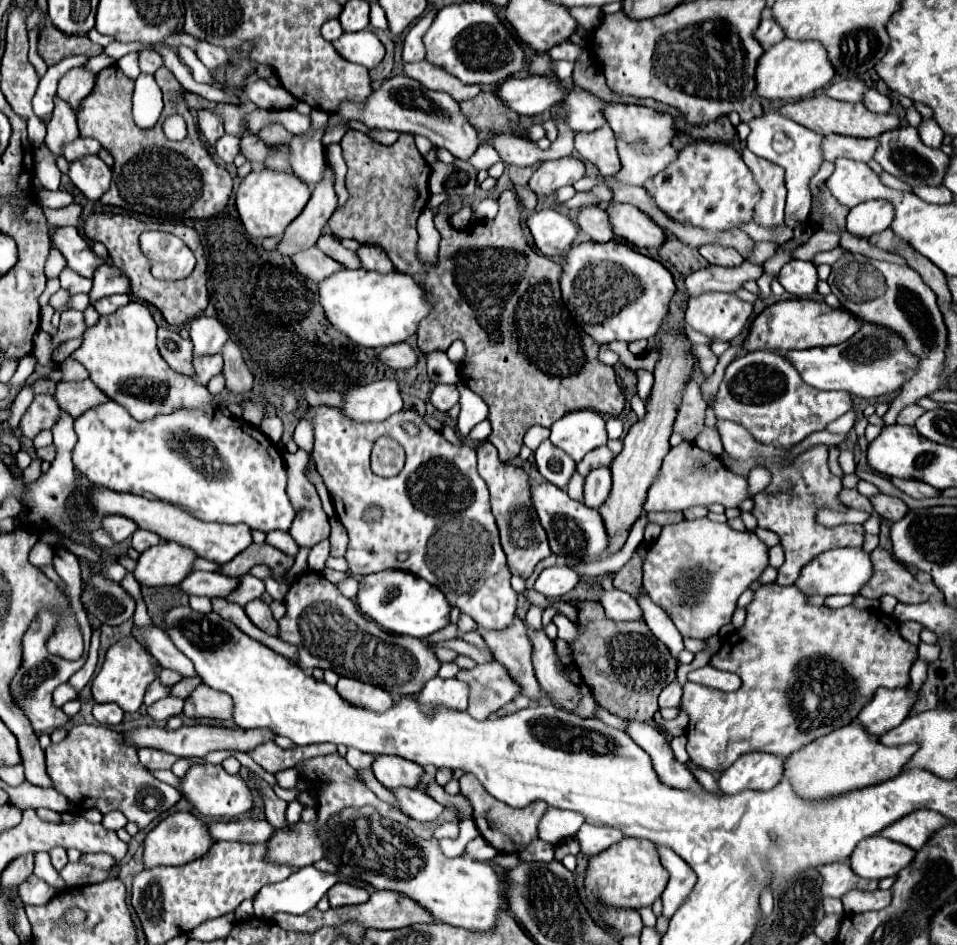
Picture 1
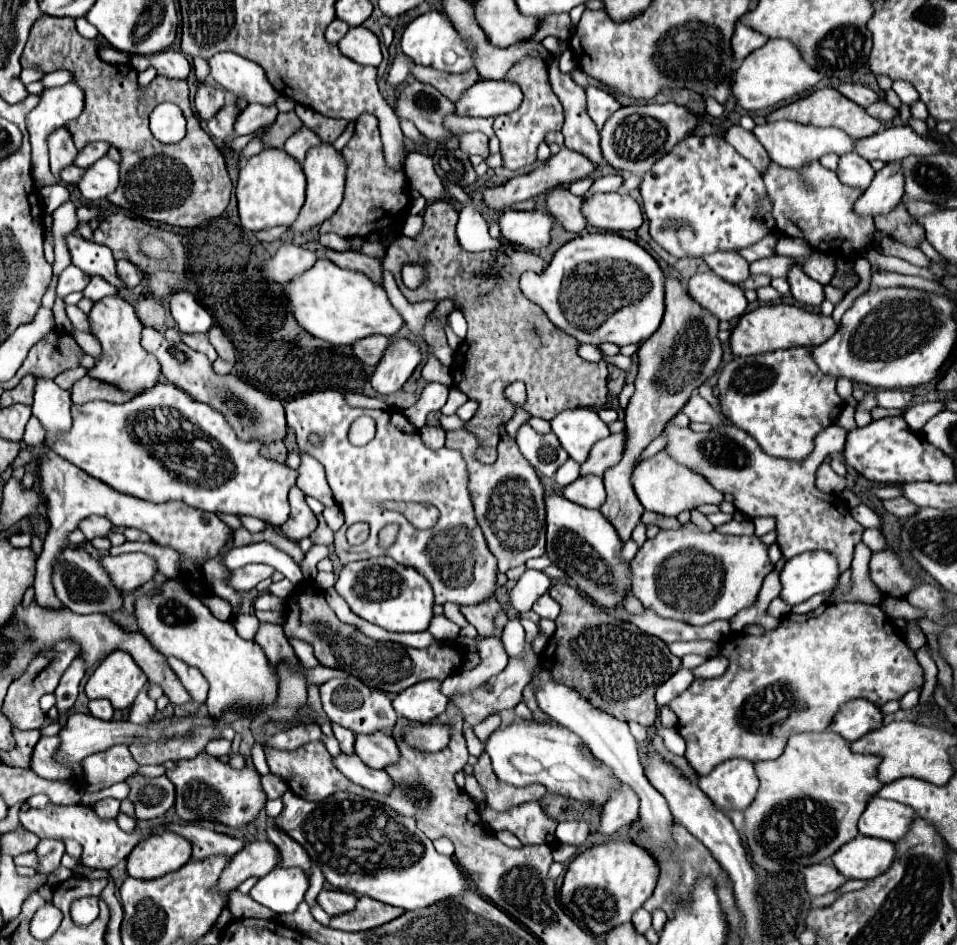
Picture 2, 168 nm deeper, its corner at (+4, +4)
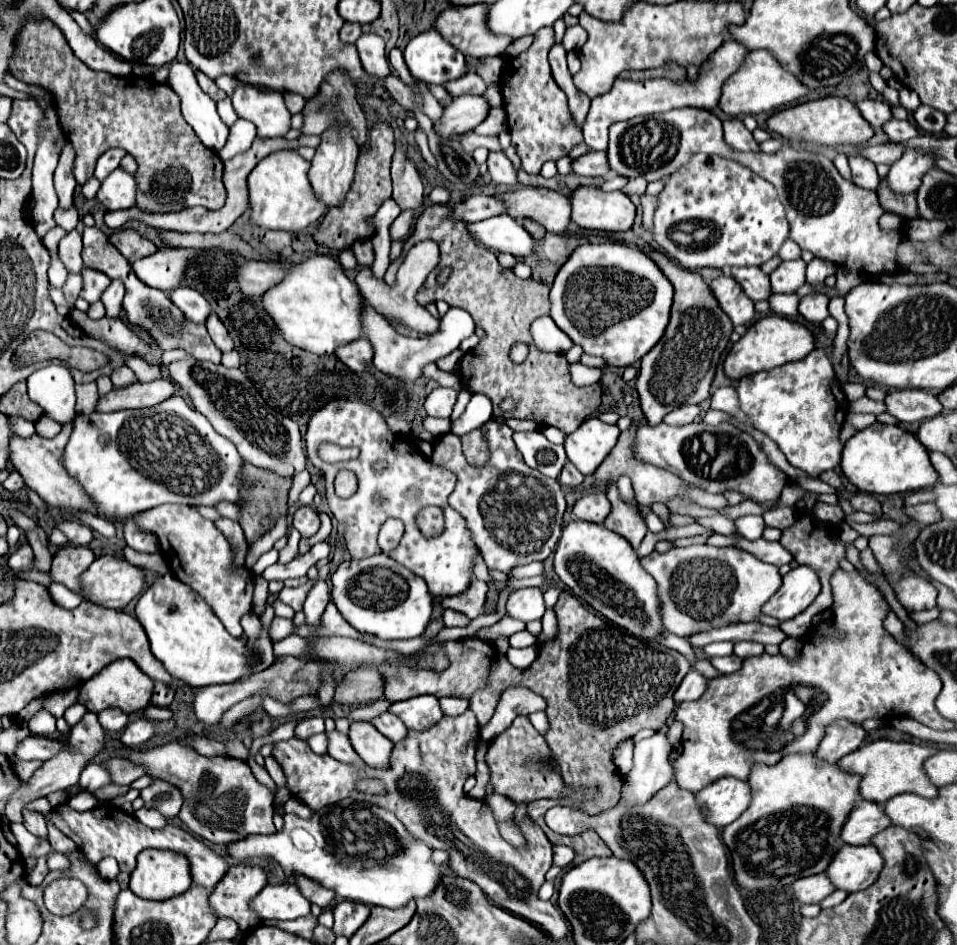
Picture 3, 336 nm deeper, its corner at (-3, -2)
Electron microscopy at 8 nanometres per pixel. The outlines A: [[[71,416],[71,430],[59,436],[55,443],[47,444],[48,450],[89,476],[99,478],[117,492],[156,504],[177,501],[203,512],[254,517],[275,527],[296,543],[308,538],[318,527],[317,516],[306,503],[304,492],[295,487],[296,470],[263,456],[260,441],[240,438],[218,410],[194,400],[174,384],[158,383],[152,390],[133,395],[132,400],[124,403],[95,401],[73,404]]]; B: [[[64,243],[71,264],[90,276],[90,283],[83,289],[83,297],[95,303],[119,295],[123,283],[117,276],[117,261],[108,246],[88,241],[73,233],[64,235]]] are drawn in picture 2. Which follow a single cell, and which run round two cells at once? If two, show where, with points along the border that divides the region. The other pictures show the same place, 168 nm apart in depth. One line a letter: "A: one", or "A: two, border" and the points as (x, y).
A: two, border (294, 487), (288, 492), (289, 516), (278, 529)
B: two, border (90, 277), (92, 275), (99, 275), (109, 281), (118, 291)

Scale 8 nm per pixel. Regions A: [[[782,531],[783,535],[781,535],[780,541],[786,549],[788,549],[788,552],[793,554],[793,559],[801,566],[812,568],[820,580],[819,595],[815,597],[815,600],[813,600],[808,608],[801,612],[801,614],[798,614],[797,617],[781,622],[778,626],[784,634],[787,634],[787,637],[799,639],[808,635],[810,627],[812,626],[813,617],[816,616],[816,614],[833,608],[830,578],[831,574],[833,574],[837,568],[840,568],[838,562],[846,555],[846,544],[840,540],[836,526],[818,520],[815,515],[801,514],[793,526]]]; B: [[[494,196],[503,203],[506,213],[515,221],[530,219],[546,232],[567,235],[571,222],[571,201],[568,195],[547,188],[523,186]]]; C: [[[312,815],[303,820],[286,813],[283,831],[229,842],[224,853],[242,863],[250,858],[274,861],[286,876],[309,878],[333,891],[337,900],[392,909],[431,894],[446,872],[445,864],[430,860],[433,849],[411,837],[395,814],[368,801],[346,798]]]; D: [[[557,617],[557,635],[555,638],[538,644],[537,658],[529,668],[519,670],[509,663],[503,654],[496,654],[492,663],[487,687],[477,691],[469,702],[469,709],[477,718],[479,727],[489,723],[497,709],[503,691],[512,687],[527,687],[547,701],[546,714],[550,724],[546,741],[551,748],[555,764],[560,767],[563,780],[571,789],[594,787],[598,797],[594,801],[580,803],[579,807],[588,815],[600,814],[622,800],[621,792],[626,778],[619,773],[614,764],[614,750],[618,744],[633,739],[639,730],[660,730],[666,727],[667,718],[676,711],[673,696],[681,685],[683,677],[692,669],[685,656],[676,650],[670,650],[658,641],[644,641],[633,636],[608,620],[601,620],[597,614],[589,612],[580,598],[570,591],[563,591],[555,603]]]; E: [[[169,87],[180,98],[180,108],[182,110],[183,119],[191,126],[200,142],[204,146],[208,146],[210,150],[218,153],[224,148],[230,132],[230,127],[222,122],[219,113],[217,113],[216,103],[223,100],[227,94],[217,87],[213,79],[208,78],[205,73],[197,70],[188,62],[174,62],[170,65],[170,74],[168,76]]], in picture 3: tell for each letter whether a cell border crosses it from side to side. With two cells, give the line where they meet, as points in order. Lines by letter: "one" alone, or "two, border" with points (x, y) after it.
A: one
B: one
C: one
D: one
E: two, border (195, 71), (194, 76), (198, 85), (216, 102)

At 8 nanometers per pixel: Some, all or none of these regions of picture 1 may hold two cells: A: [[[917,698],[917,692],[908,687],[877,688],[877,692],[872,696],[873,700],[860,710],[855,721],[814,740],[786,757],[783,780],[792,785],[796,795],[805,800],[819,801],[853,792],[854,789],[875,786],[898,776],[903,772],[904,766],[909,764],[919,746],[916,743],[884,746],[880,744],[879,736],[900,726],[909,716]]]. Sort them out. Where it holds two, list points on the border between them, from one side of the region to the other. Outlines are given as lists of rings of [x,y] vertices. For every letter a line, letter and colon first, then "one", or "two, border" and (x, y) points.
A: two, border (855, 721), (868, 733), (878, 738)

